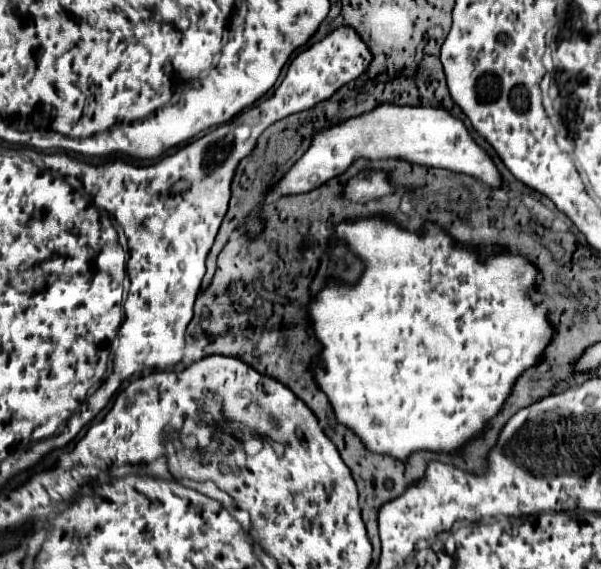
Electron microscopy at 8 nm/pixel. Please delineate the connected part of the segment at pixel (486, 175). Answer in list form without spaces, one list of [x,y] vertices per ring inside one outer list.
[[[381,104],[373,112],[349,118],[337,126],[321,130],[313,136],[309,150],[295,162],[295,166],[283,176],[275,186],[277,194],[299,194],[309,192],[323,182],[343,174],[349,166],[359,160],[407,160],[409,164],[447,168],[453,172],[463,172],[473,178],[483,180],[491,188],[499,188],[501,176],[493,160],[473,142],[463,122],[453,118],[447,110],[441,108],[423,108],[423,106],[395,106]]]

